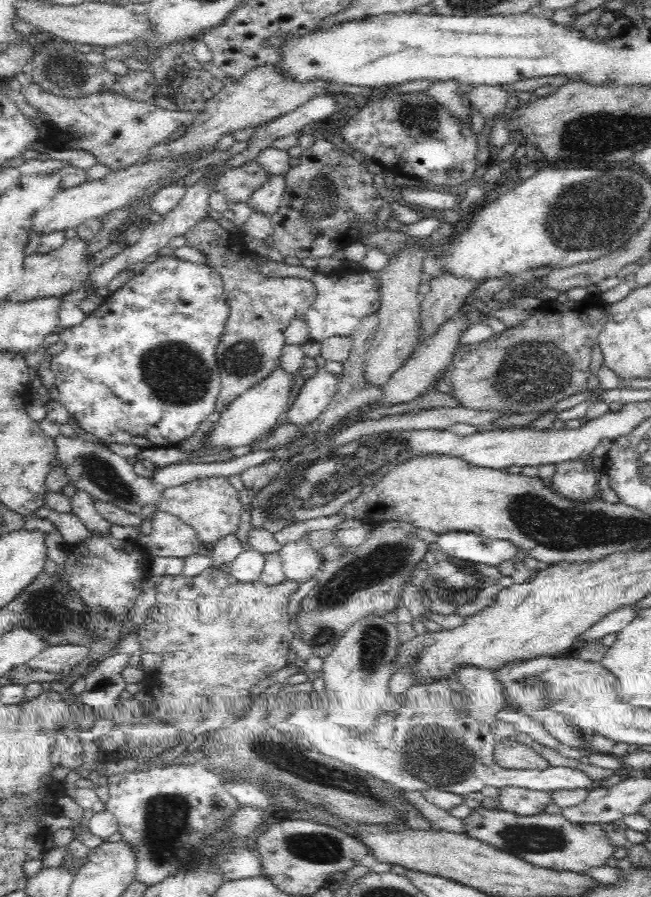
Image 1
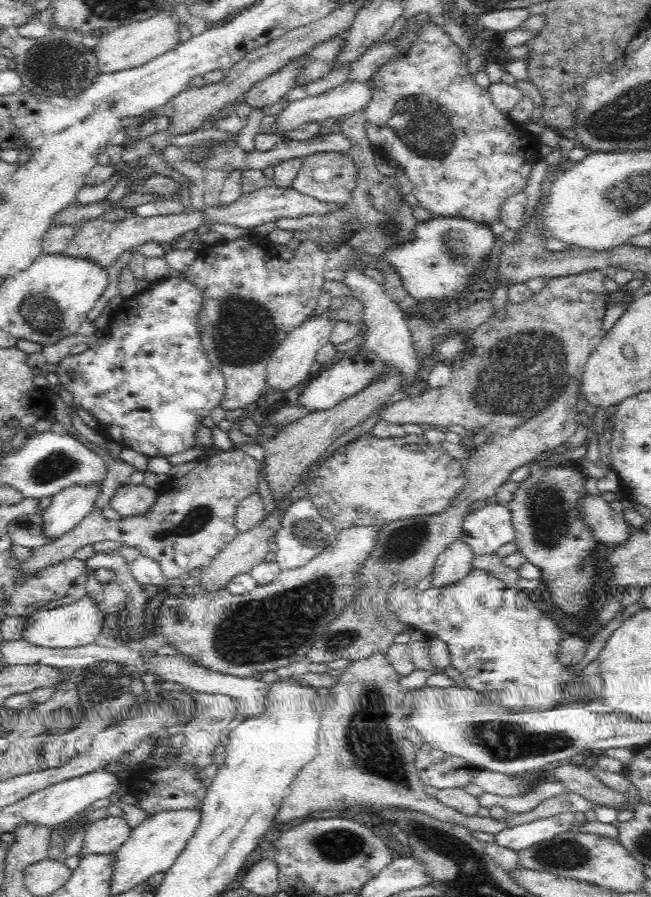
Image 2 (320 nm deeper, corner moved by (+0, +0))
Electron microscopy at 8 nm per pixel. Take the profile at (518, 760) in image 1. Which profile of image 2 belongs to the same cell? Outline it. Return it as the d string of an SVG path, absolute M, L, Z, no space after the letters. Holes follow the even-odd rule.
M569 761L566 763L560 762L555 765L554 778L563 782L566 791L578 794L596 806L614 808L617 812L631 809L624 808L625 806L631 806L634 810L634 805L629 803L628 795L608 788L585 766L572 765Z

